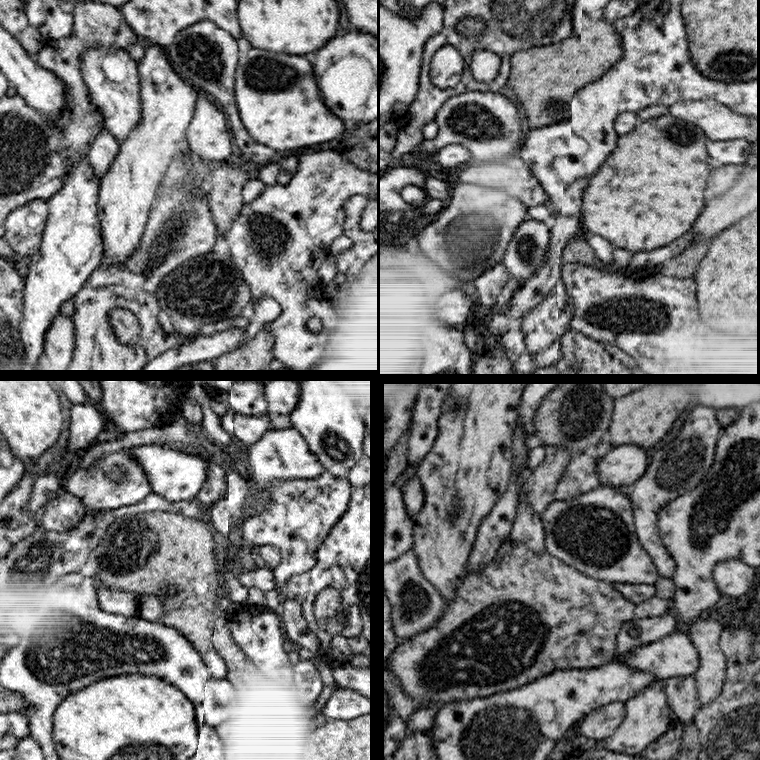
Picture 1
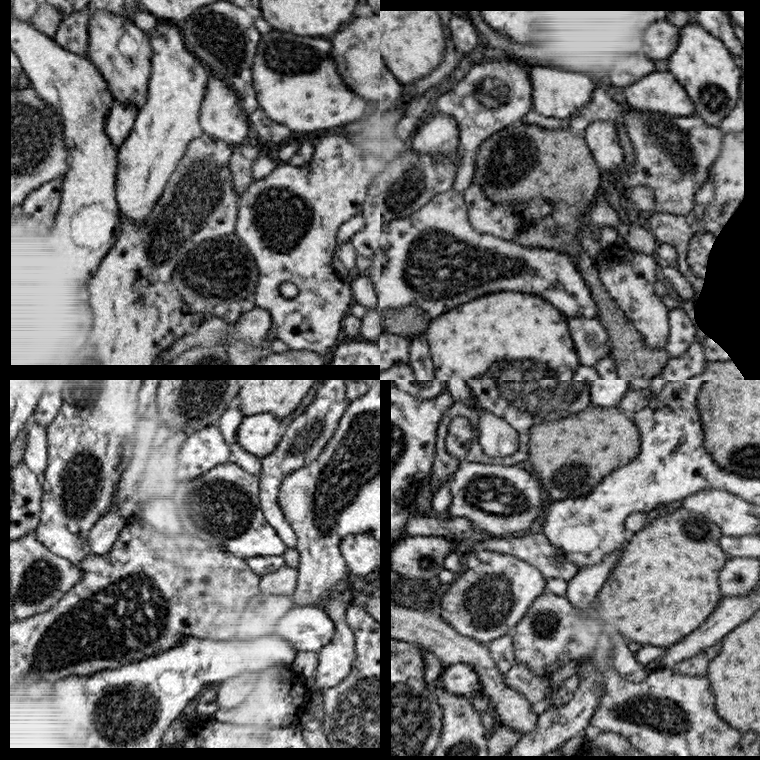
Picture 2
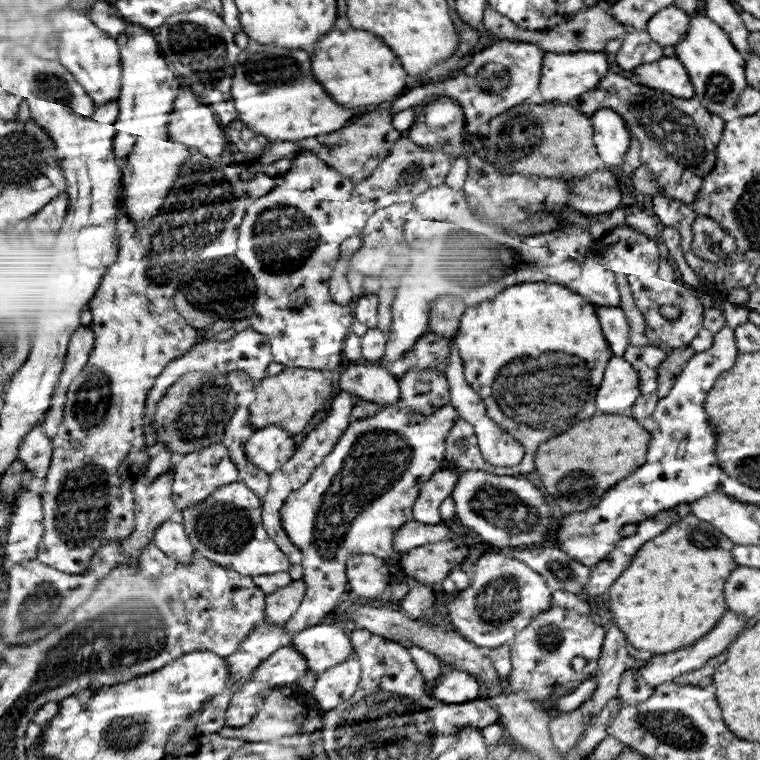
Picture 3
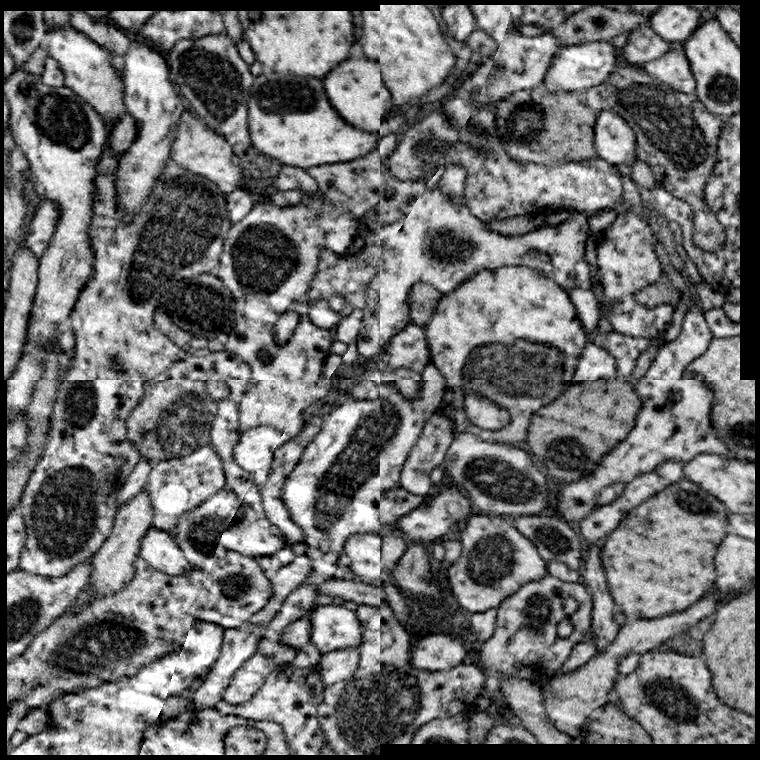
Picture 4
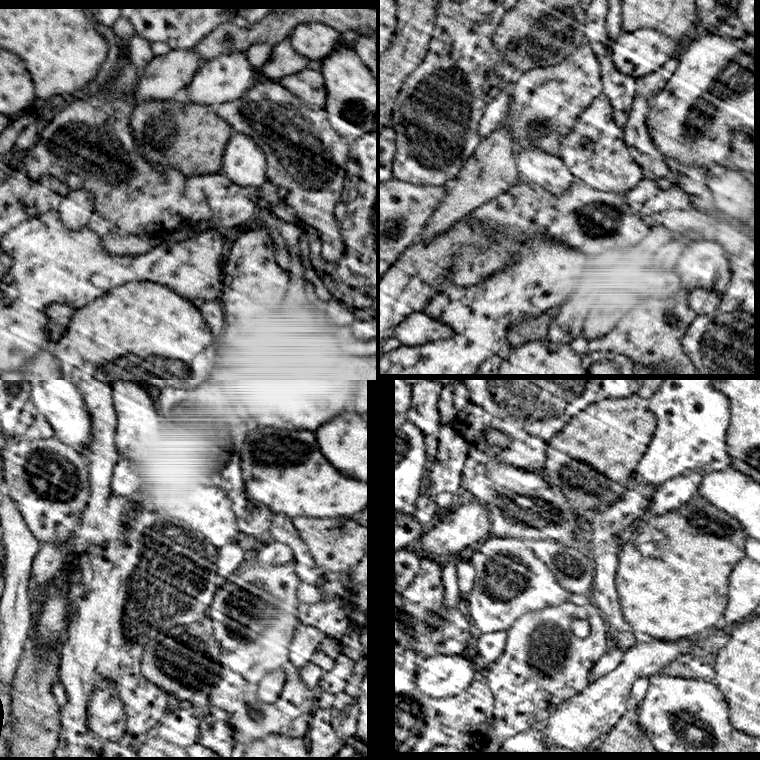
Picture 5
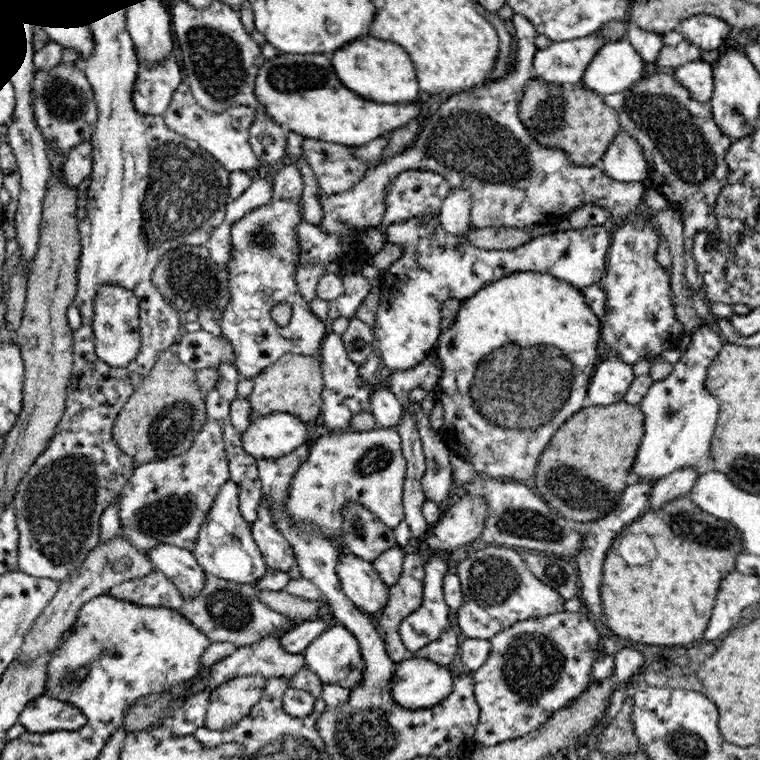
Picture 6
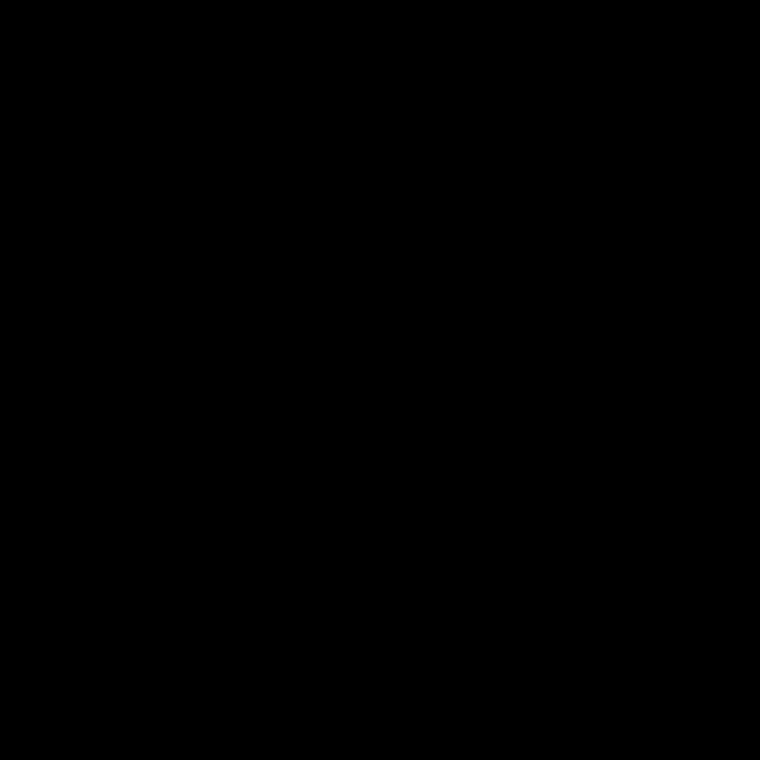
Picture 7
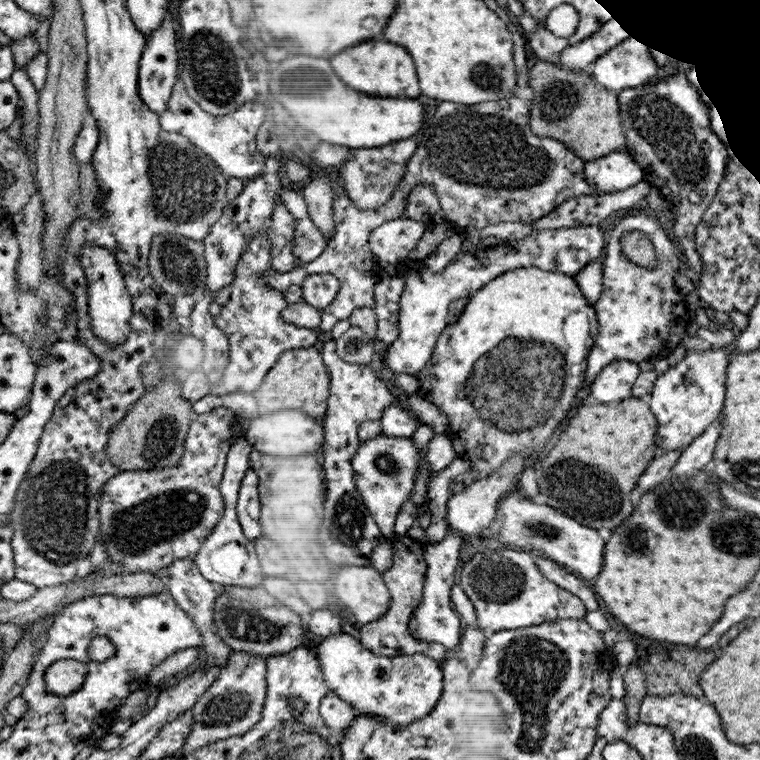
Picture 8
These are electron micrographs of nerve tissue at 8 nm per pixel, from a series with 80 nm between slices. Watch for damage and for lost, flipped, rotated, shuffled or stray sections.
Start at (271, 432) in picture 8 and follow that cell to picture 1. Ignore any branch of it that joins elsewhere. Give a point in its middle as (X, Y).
(623, 465)

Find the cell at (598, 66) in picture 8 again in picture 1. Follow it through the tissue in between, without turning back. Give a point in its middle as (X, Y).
(178, 476)

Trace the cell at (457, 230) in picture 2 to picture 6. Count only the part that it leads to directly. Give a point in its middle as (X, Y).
(437, 268)

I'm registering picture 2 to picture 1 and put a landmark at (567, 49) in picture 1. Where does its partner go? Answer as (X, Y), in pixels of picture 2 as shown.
(581, 419)

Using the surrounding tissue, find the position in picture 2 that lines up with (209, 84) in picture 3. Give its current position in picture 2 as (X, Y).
(234, 72)

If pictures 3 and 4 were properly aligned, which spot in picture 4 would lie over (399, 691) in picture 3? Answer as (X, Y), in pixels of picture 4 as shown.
(387, 657)

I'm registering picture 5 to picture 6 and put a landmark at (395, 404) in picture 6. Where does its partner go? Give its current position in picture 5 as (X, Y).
(410, 396)

